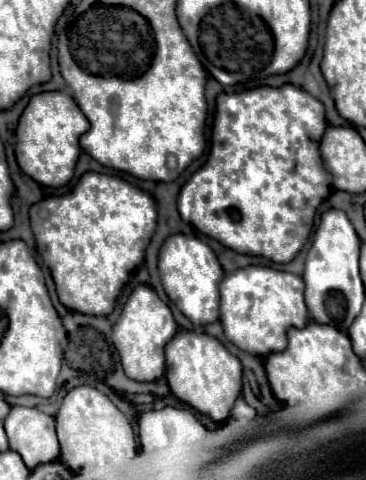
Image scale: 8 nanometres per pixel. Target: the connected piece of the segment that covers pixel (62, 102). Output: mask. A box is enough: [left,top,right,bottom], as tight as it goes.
[16,92,90,188]

